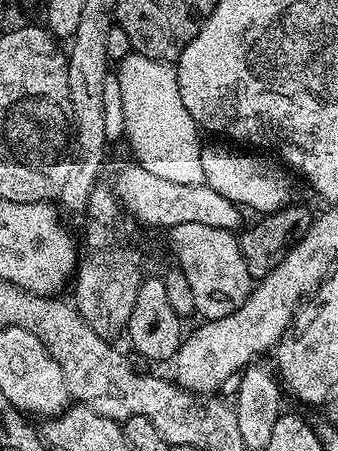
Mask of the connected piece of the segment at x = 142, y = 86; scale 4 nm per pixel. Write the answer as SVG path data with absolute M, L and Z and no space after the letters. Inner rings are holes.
M133 52L122 59L117 67L119 67L118 95L120 107L126 127L126 135L134 153L133 158L147 171L172 181L172 183L203 184L205 179L200 160L203 148L202 141L200 141L200 129L191 114L188 113L183 98L180 96L177 70L165 60L144 57L138 52Z

